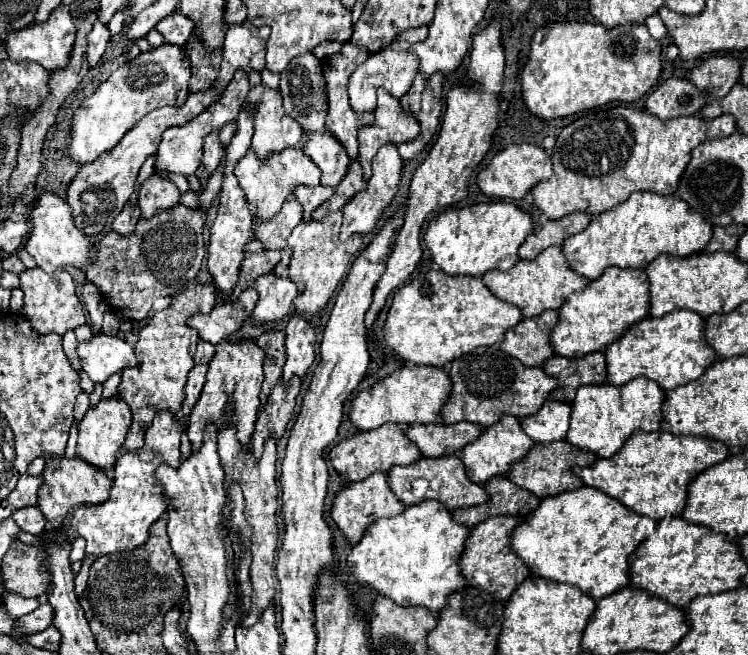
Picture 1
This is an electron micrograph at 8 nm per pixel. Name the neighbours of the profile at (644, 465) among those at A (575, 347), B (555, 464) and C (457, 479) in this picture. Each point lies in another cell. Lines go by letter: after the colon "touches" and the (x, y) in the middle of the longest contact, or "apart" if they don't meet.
A: apart
B: touches (581, 466)
C: apart

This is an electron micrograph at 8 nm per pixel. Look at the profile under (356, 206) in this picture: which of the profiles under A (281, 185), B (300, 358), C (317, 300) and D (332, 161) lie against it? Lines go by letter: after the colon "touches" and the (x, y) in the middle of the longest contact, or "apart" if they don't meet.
A: apart
B: apart
C: touches (341, 226)
D: apart

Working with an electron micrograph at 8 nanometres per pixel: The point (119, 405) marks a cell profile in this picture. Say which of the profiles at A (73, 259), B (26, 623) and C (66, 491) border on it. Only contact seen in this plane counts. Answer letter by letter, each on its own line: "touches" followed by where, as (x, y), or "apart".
A: apart
B: apart
C: touches (89, 462)

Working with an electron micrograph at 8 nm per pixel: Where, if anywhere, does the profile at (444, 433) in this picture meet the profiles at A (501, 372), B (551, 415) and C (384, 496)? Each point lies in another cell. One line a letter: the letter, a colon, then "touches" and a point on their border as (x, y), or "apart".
A: touches (461, 421)
B: apart
C: apart

